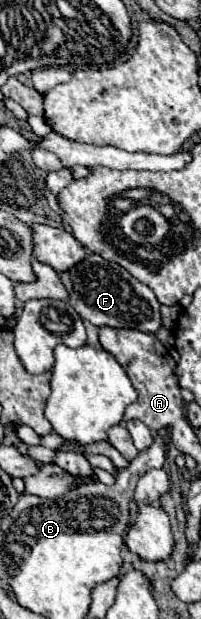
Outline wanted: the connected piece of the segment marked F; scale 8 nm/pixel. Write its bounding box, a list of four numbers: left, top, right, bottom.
[61,254,161,334]

